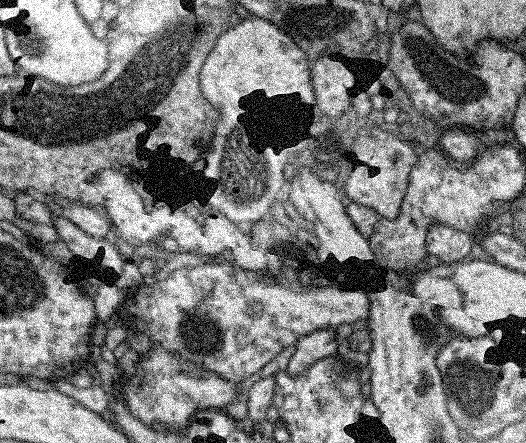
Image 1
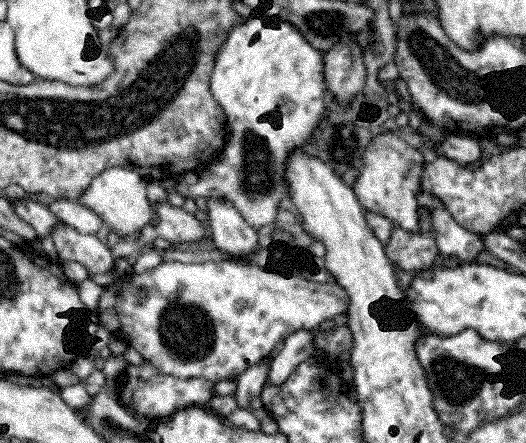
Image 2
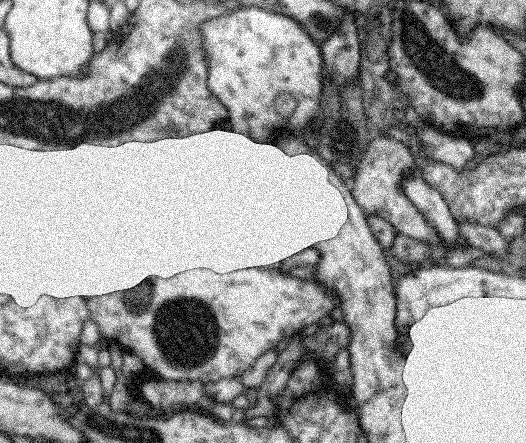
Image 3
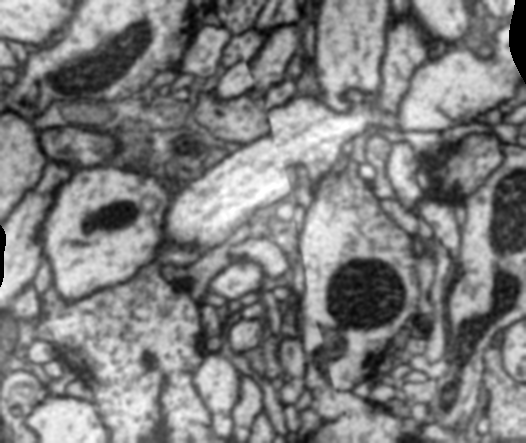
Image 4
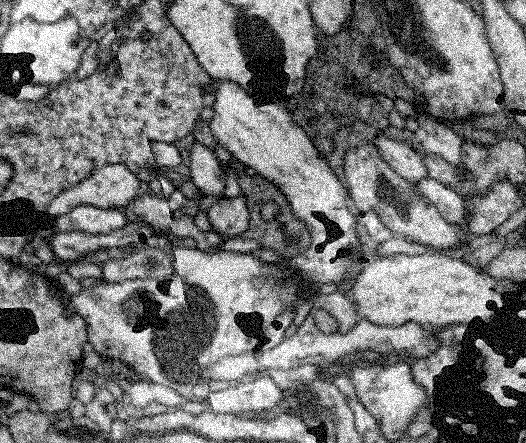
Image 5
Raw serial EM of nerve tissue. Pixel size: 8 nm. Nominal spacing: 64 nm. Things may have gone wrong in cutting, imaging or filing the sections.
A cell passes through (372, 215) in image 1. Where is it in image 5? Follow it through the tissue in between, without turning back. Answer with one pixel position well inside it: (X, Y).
(377, 231)

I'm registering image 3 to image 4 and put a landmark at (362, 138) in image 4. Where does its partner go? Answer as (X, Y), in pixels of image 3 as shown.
(341, 320)

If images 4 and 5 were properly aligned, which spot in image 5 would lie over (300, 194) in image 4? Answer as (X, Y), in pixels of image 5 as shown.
(278, 248)

